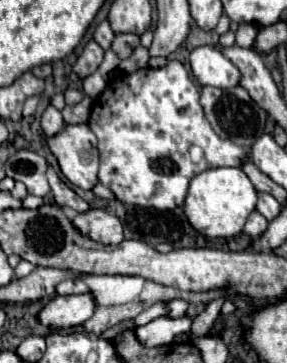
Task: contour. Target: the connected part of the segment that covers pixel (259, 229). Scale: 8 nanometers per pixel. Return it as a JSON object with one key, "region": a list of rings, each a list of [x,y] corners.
{"region":[[[255,210],[255,212],[249,216],[249,220],[247,220],[245,228],[243,228],[243,234],[251,236],[251,238],[259,238],[259,236],[265,232],[267,226],[269,226],[269,222]]]}

